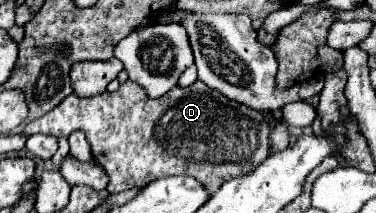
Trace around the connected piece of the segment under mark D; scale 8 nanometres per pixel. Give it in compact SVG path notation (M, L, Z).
M126 81L114 93L104 91L100 95L84 97L84 99L74 93L68 95L44 117L30 121L26 125L26 135L48 133L54 137L62 137L82 129L86 133L88 143L92 145L96 163L102 165L110 177L110 183L106 187L108 193L120 193L132 187L144 187L154 179L168 177L168 175L194 177L204 185L204 189L208 189L208 193L216 193L230 177L246 175L270 155L268 133L272 131L272 127L274 127L272 113L258 113L258 111L252 111L250 107L224 99L218 91L212 91L202 81L196 81L186 89L174 87L160 99L148 97L140 85Z

